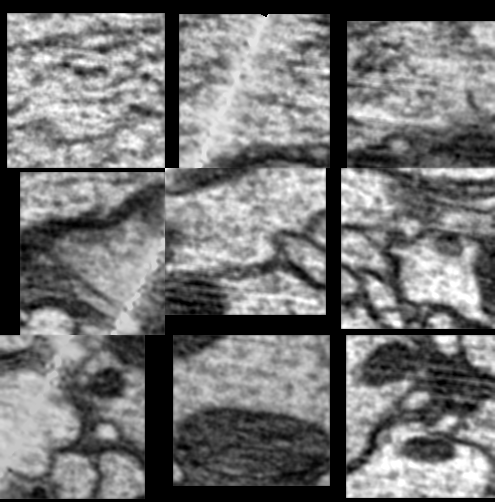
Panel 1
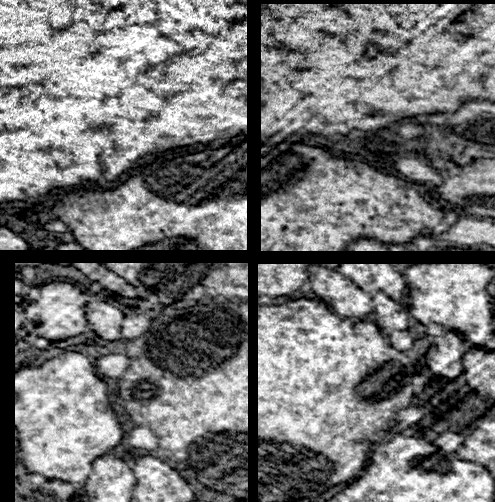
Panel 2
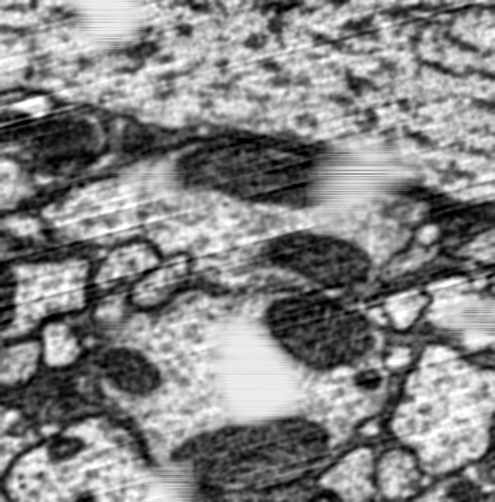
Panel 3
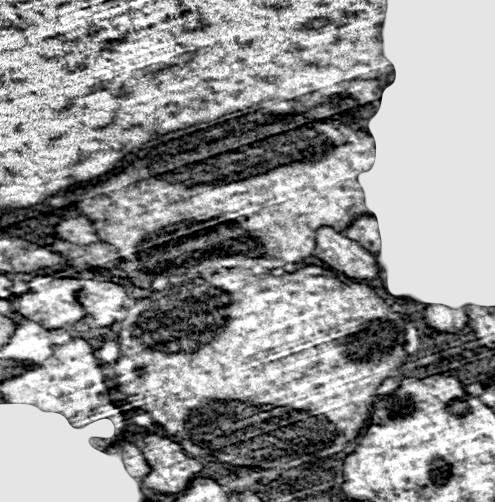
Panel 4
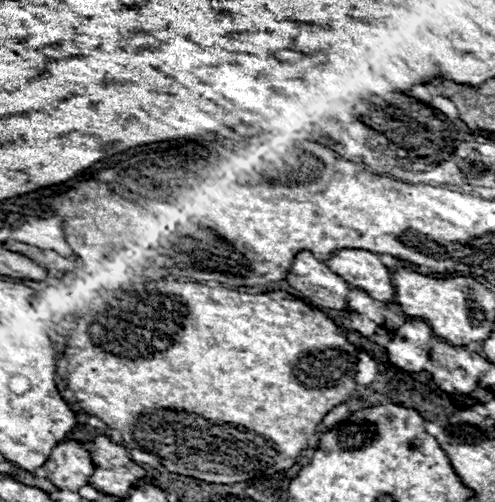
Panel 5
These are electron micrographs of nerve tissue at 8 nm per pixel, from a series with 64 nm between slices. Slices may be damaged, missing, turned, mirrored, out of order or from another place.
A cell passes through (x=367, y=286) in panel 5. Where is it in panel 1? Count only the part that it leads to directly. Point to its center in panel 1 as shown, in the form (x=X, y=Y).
(x=350, y=246)

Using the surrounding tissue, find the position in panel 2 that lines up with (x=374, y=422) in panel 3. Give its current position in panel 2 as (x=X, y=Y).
(x=134, y=434)

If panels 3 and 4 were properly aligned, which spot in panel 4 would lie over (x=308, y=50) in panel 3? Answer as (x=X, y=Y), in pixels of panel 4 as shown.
(x=173, y=36)

